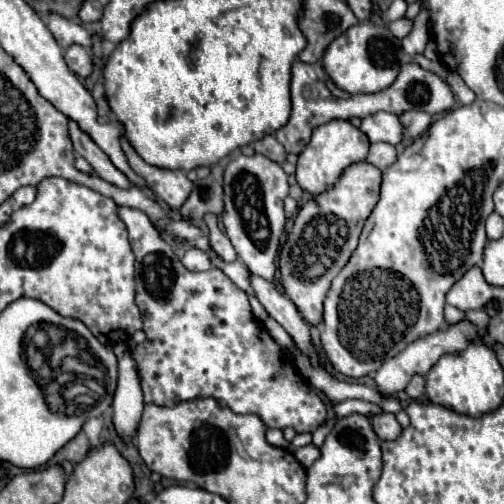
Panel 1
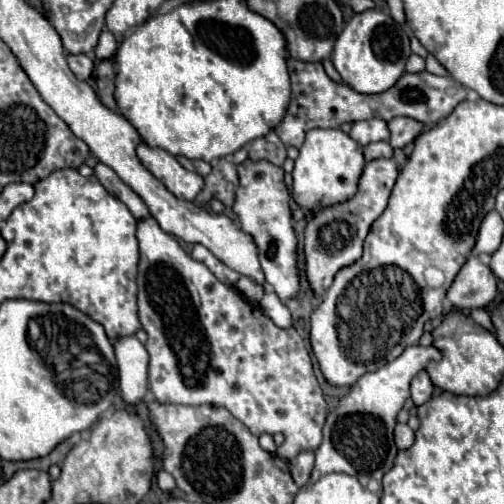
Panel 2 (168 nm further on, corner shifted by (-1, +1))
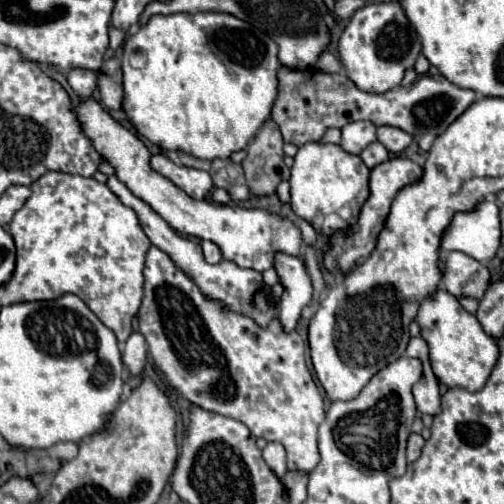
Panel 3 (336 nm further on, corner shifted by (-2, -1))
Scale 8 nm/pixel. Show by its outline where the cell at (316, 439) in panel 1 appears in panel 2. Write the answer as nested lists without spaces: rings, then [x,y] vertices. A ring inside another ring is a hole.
[[[301,451],[295,459],[289,461],[289,467],[291,467],[291,475],[295,479],[295,483],[299,487],[303,487],[313,471],[313,461],[315,461],[315,453],[313,451]]]

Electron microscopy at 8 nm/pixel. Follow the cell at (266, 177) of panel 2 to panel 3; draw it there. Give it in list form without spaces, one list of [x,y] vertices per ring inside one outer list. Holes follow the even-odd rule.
[[[276,255],[274,267],[278,271],[280,283],[284,285],[284,295],[280,297],[280,303],[278,303],[278,311],[280,311],[278,319],[284,331],[290,333],[296,329],[300,311],[312,299],[312,283],[310,283],[304,263],[298,257]]]

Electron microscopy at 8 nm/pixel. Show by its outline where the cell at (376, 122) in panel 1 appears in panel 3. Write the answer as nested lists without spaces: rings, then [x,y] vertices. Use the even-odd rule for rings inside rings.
[[[354,121],[348,123],[346,127],[342,127],[342,141],[340,147],[346,153],[358,155],[366,145],[370,145],[372,141],[376,141],[376,127],[372,123],[366,121]]]

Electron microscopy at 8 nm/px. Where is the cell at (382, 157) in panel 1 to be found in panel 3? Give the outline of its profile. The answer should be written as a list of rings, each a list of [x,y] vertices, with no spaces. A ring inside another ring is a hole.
[[[374,141],[374,143],[370,143],[362,153],[360,153],[360,159],[368,165],[368,169],[372,169],[372,167],[376,167],[378,163],[382,163],[382,161],[386,161],[390,155],[388,155],[388,151],[386,151],[386,147],[382,147],[382,143],[378,143],[378,141]]]

